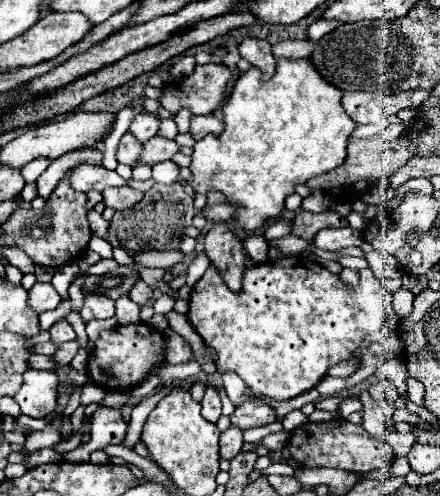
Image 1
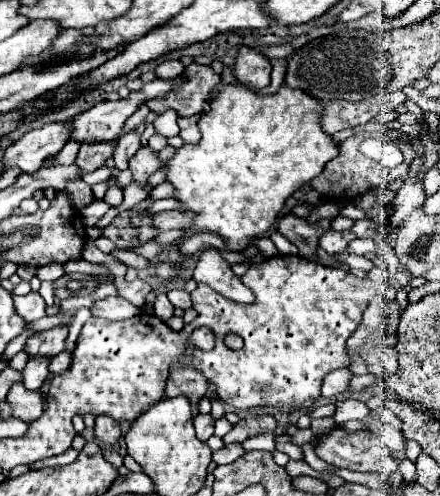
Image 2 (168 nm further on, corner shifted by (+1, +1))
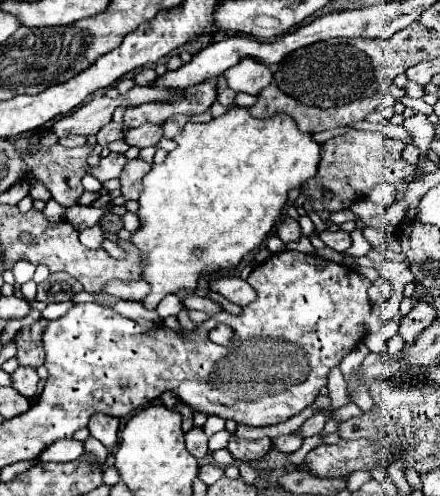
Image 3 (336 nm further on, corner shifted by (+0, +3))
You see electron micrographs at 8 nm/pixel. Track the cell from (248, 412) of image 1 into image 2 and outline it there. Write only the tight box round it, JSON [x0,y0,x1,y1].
[225,415,277,443]

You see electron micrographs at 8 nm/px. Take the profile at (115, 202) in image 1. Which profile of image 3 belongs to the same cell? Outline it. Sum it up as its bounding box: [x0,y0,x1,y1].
[80,223,106,249]

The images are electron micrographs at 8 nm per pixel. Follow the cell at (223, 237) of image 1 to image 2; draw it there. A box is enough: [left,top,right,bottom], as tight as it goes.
[193,249,253,303]

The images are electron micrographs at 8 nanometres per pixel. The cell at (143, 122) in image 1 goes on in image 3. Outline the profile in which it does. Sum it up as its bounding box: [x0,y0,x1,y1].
[88,153,126,181]

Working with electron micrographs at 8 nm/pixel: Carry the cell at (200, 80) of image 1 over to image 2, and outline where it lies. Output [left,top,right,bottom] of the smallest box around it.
[147,63,221,115]

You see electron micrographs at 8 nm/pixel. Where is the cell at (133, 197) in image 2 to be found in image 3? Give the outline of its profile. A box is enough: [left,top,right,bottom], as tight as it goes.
[64,204,114,231]

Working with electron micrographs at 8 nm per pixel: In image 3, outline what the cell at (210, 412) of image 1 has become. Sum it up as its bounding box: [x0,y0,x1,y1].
[186,427,208,459]

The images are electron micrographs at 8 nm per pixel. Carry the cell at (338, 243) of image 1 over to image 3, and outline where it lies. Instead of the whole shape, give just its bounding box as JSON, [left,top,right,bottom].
[320,231,352,253]

